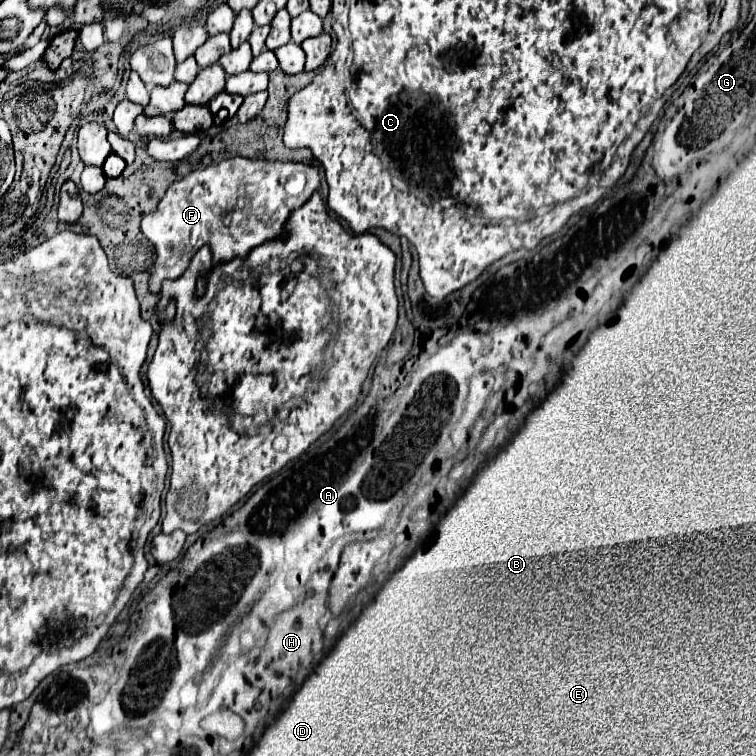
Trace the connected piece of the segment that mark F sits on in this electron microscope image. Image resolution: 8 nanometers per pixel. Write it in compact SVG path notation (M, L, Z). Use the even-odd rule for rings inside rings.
M236 156L186 174L166 190L156 212L142 218L142 232L152 240L158 254L150 290L158 292L166 278L180 278L204 244L212 248L216 262L224 262L232 260L232 256L246 256L270 238L282 238L282 226L288 214L300 208L318 188L316 165L270 162L262 158ZM294 174L304 178L298 196L286 190L286 182Z

